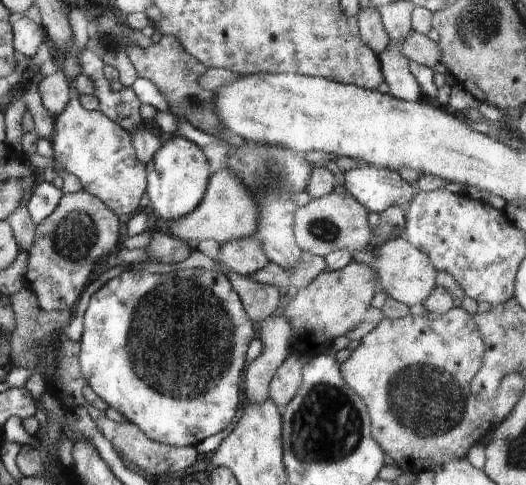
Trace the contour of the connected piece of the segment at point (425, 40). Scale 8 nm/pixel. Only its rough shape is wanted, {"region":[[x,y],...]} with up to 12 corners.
{"region":[[410,31],[401,44],[409,60],[433,69],[441,46],[428,35]]}

